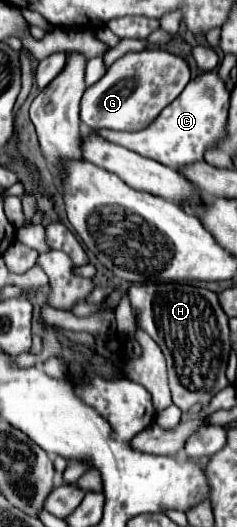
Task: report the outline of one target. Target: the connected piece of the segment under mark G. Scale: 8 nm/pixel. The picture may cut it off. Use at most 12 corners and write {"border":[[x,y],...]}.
{"border":[[162,49],[126,53],[84,91],[92,129],[146,129],[190,69]]}

